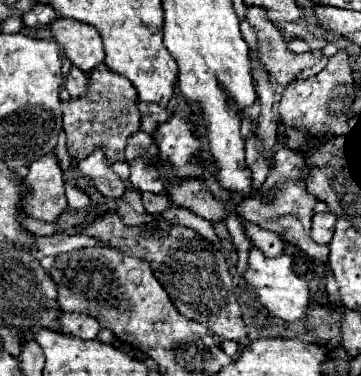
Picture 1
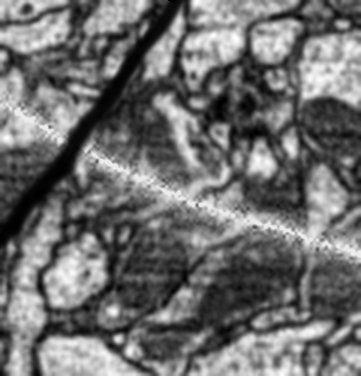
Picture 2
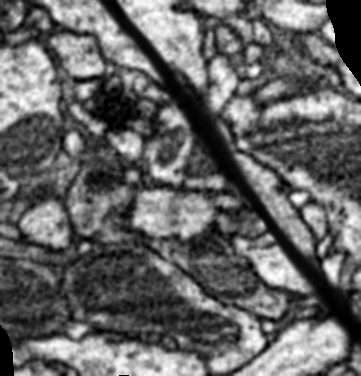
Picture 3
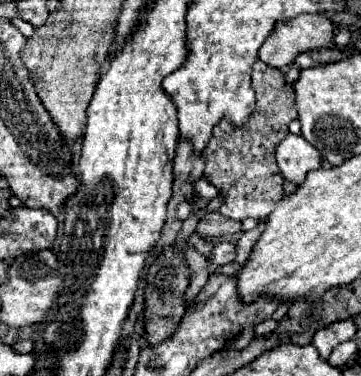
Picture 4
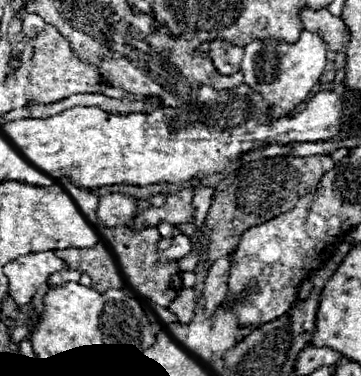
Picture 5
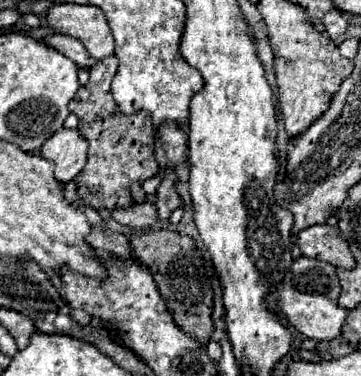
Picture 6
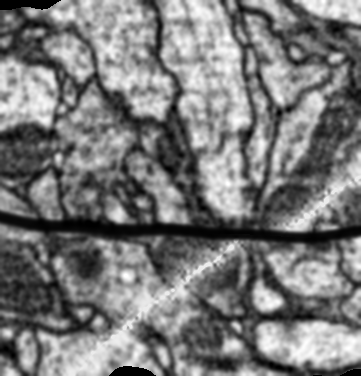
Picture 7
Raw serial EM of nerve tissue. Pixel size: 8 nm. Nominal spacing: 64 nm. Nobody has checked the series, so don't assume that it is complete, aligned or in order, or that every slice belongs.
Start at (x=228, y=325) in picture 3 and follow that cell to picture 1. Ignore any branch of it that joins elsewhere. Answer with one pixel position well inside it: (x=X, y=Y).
(x=122, y=292)

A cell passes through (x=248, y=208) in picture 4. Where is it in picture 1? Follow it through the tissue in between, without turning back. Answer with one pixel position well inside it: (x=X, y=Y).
(x=106, y=115)

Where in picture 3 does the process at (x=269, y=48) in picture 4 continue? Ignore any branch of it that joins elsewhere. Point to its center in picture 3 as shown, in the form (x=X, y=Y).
(x=81, y=54)

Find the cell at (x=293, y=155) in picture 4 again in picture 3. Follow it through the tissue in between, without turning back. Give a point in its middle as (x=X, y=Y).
(x=46, y=222)

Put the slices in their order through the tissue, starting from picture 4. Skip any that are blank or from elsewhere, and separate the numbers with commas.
4, 6, 5, 7, 1, 2, 3

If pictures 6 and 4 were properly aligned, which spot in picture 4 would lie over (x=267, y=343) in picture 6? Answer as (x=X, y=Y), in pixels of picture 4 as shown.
(x=79, y=334)

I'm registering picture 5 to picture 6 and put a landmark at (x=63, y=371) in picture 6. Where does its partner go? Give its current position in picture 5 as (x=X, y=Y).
(x=356, y=311)

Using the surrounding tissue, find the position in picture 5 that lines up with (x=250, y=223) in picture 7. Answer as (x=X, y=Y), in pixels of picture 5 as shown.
(x=194, y=122)

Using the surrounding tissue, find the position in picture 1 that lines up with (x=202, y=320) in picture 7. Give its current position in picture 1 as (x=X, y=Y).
(x=197, y=343)

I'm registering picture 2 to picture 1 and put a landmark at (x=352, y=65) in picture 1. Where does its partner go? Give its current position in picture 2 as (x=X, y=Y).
(x=25, y=77)

